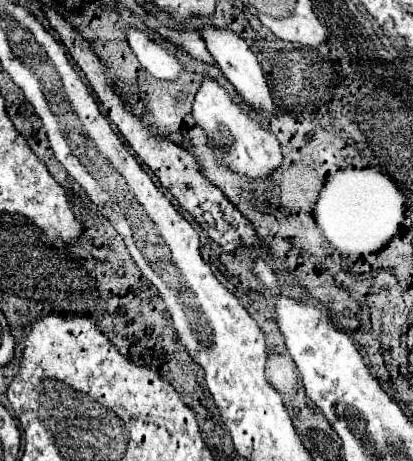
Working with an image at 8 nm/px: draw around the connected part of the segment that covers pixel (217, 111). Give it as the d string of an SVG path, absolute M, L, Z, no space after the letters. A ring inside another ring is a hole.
M204 78L196 100L192 104L194 122L206 132L210 148L220 156L214 156L220 164L246 180L266 180L274 170L282 166L282 150L274 134L256 124L212 78Z

